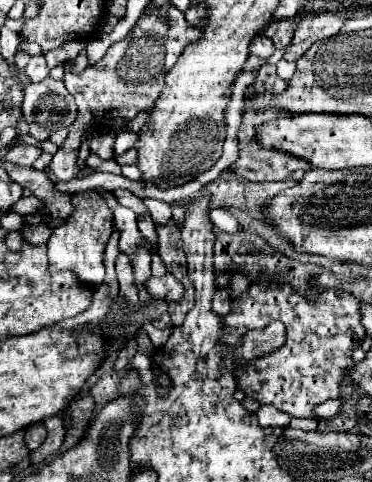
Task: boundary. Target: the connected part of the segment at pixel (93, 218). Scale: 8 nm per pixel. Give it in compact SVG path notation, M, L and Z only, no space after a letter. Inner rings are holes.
M80 191L72 195L74 213L54 229L52 237L48 239L48 259L50 269L56 271L72 271L78 275L80 281L98 287L104 281L104 247L108 243L110 233L114 231L114 215L108 209L104 197L98 191Z

